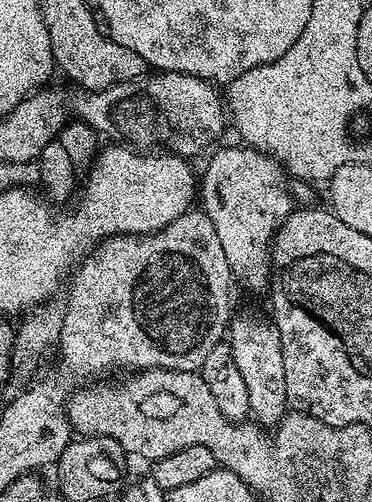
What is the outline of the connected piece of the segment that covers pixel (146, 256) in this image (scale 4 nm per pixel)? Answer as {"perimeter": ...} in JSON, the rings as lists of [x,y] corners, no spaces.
{"perimeter":[[[187,210],[179,217],[175,217],[171,225],[167,225],[161,231],[152,231],[149,235],[122,235],[99,243],[80,260],[79,266],[72,272],[72,279],[73,284],[69,287],[69,296],[65,299],[65,307],[63,306],[62,333],[59,342],[61,367],[69,379],[93,381],[96,380],[93,379],[96,375],[109,375],[113,370],[125,371],[121,373],[140,373],[155,369],[197,371],[203,365],[203,361],[207,361],[207,353],[211,353],[211,349],[215,349],[215,345],[226,338],[231,320],[231,310],[229,311],[231,276],[227,256],[223,254],[223,245],[219,245],[219,233],[215,233],[215,225],[211,225],[211,217],[207,217],[204,210]]]}

